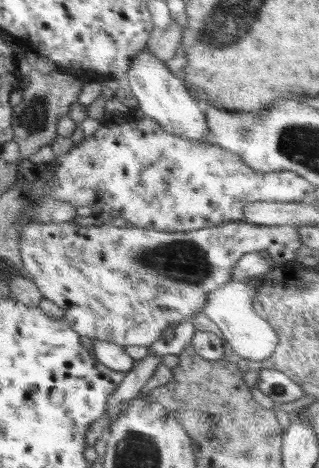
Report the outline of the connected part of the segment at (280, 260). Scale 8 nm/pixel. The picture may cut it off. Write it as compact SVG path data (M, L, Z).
M38 221L28 222L24 226L24 230L19 236L19 249L21 255L21 262L25 269L25 274L36 284L40 289L43 297L56 303L62 311L64 311L63 320L71 326L73 331L76 331L80 337L85 336L90 339L109 342L112 344L120 345L122 348L129 347L130 345L142 346L148 348L162 338L163 333L168 331L170 327L179 325L182 321L187 321L188 318L193 318L197 313L201 313L204 304L208 303L208 293L211 290L218 289L230 279L230 271L236 265L239 257L246 253L260 250L268 250L269 256L272 257L275 267L278 268L282 265L288 265L296 260L296 253L302 247L300 236L298 236L300 226L296 224L288 225L254 225L238 222L228 222L214 227L207 227L206 229L196 229L186 232L165 232L164 230L141 228L132 225L126 227L115 227L110 222L103 221L100 225L95 226L80 226L74 221L72 222L50 222L42 223Z

